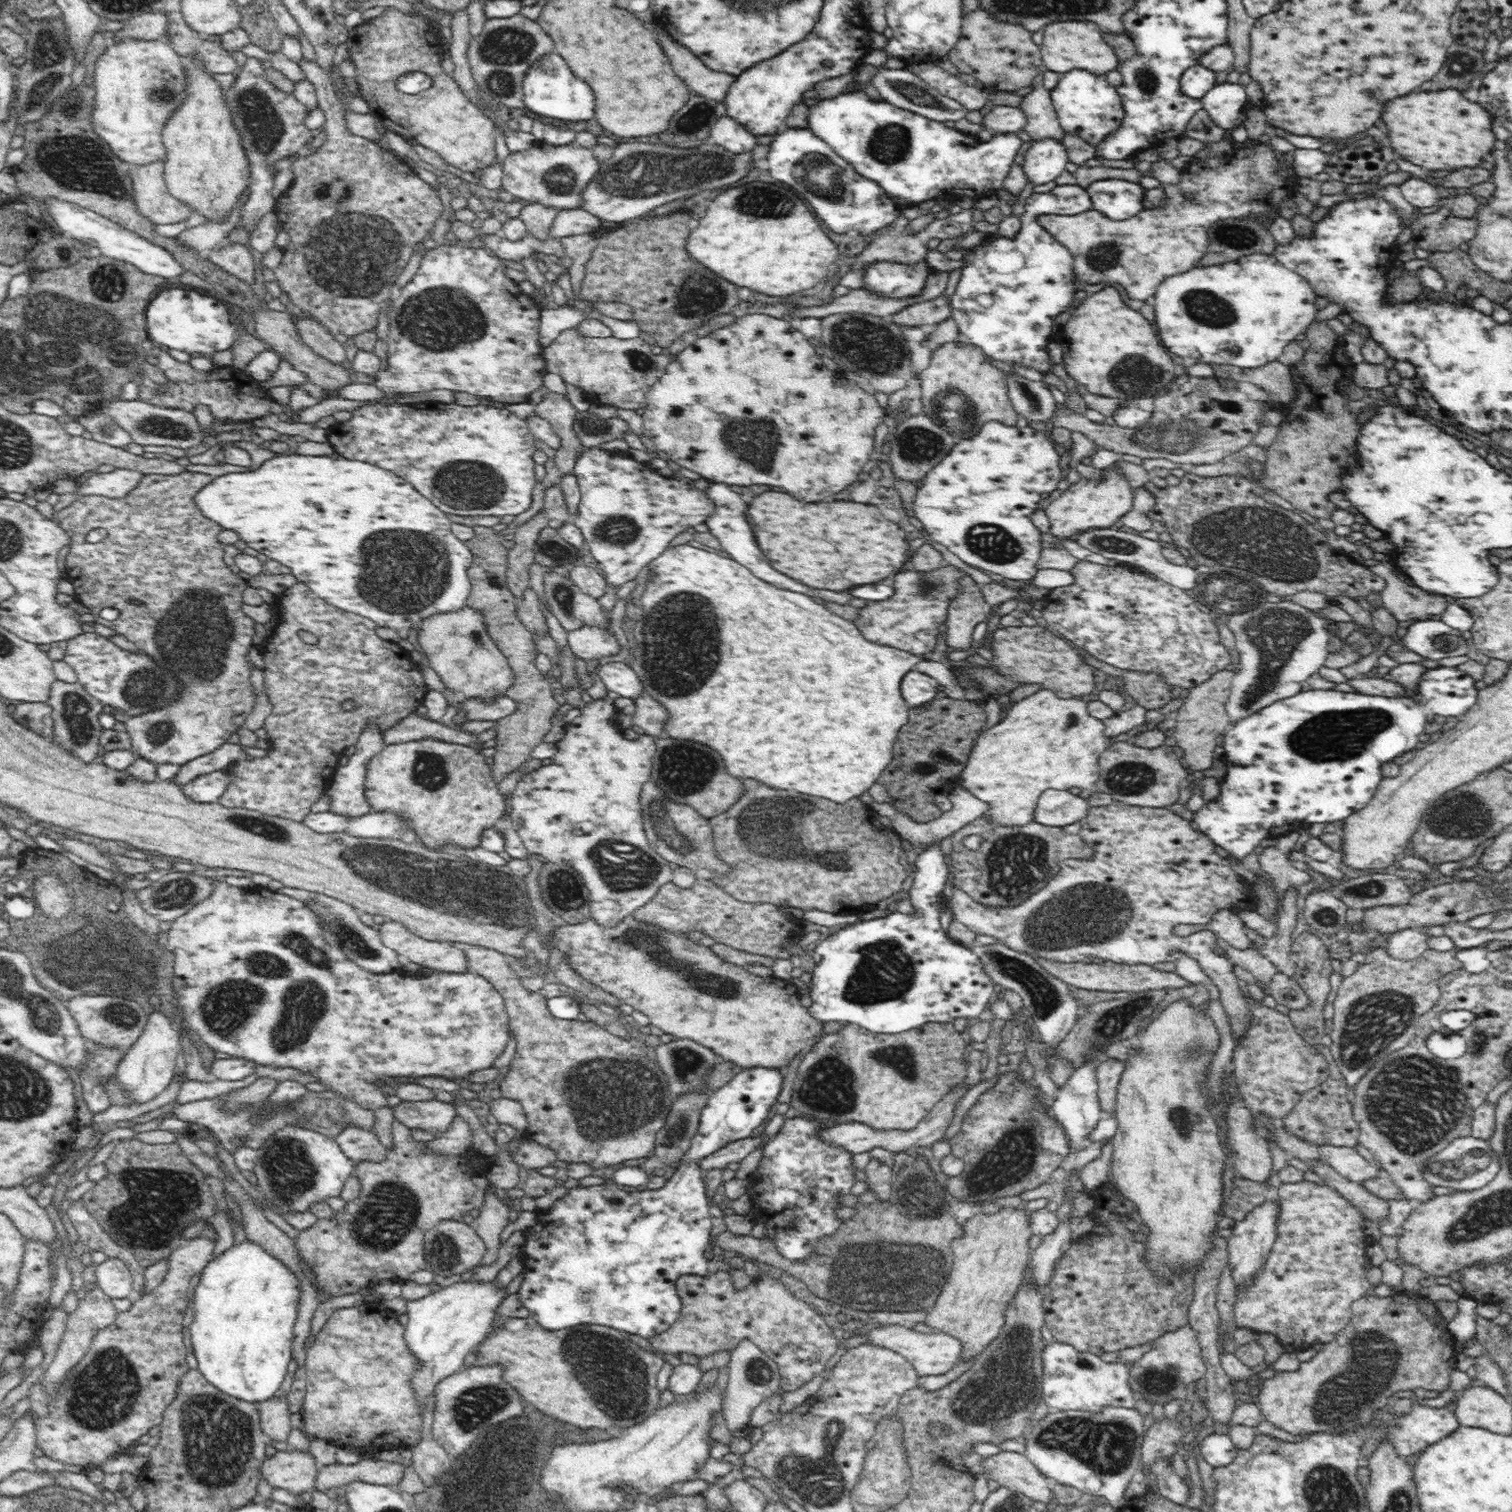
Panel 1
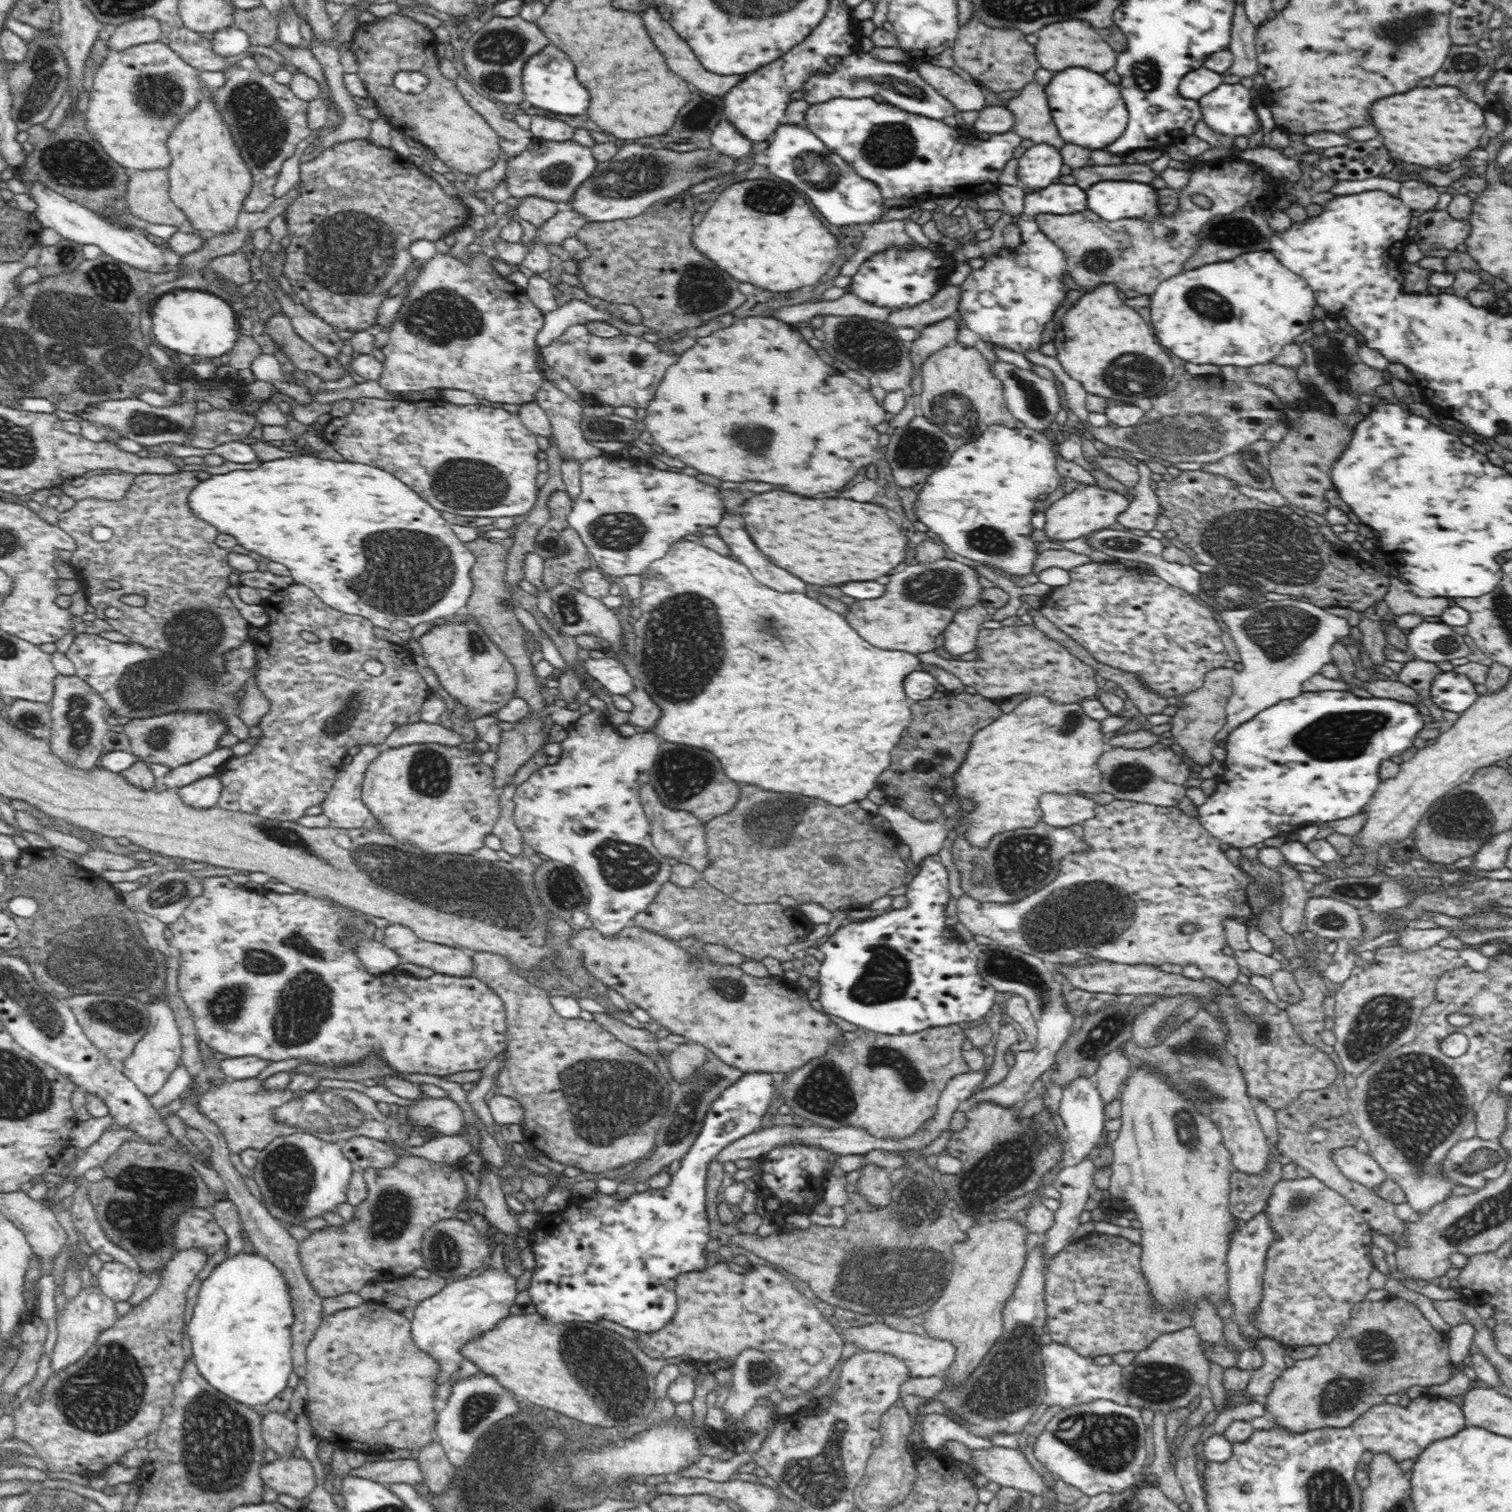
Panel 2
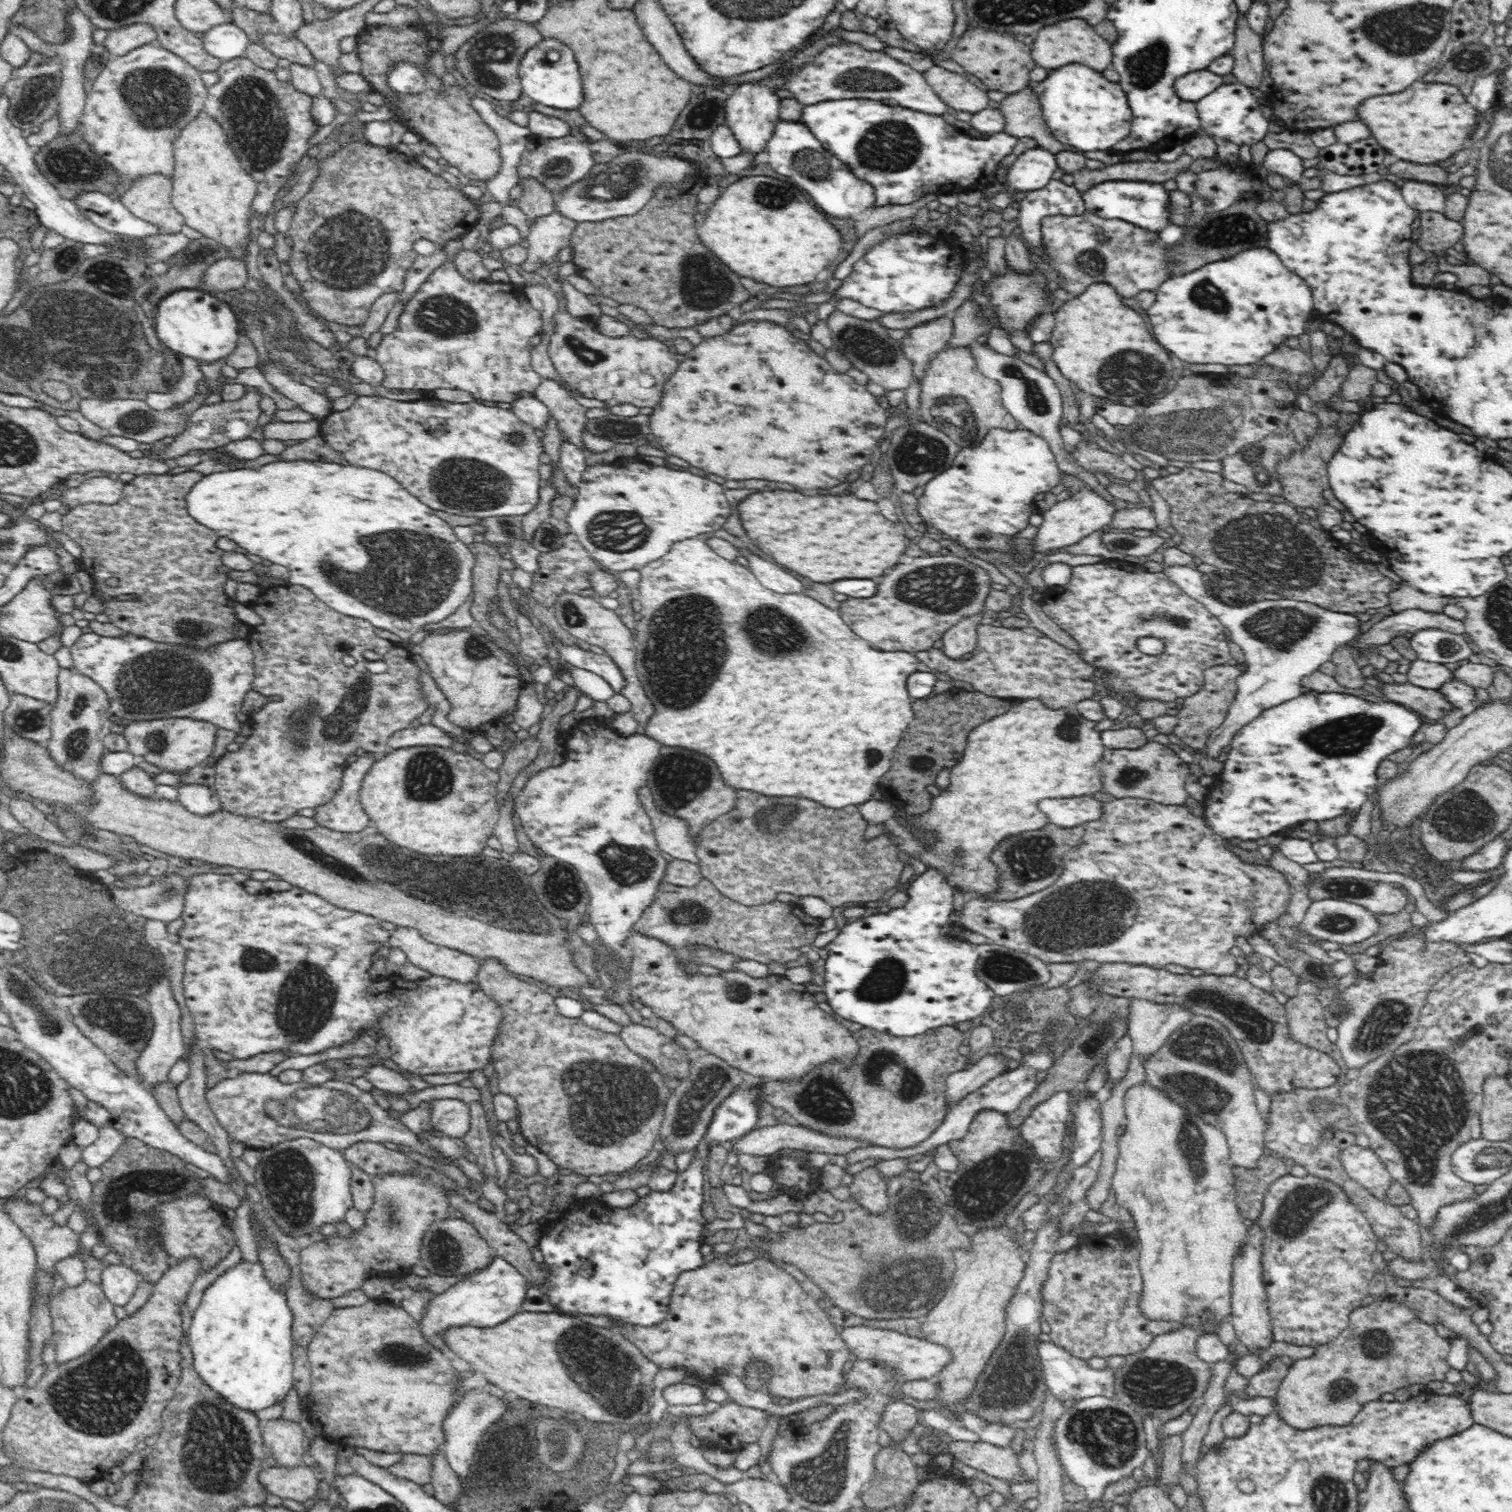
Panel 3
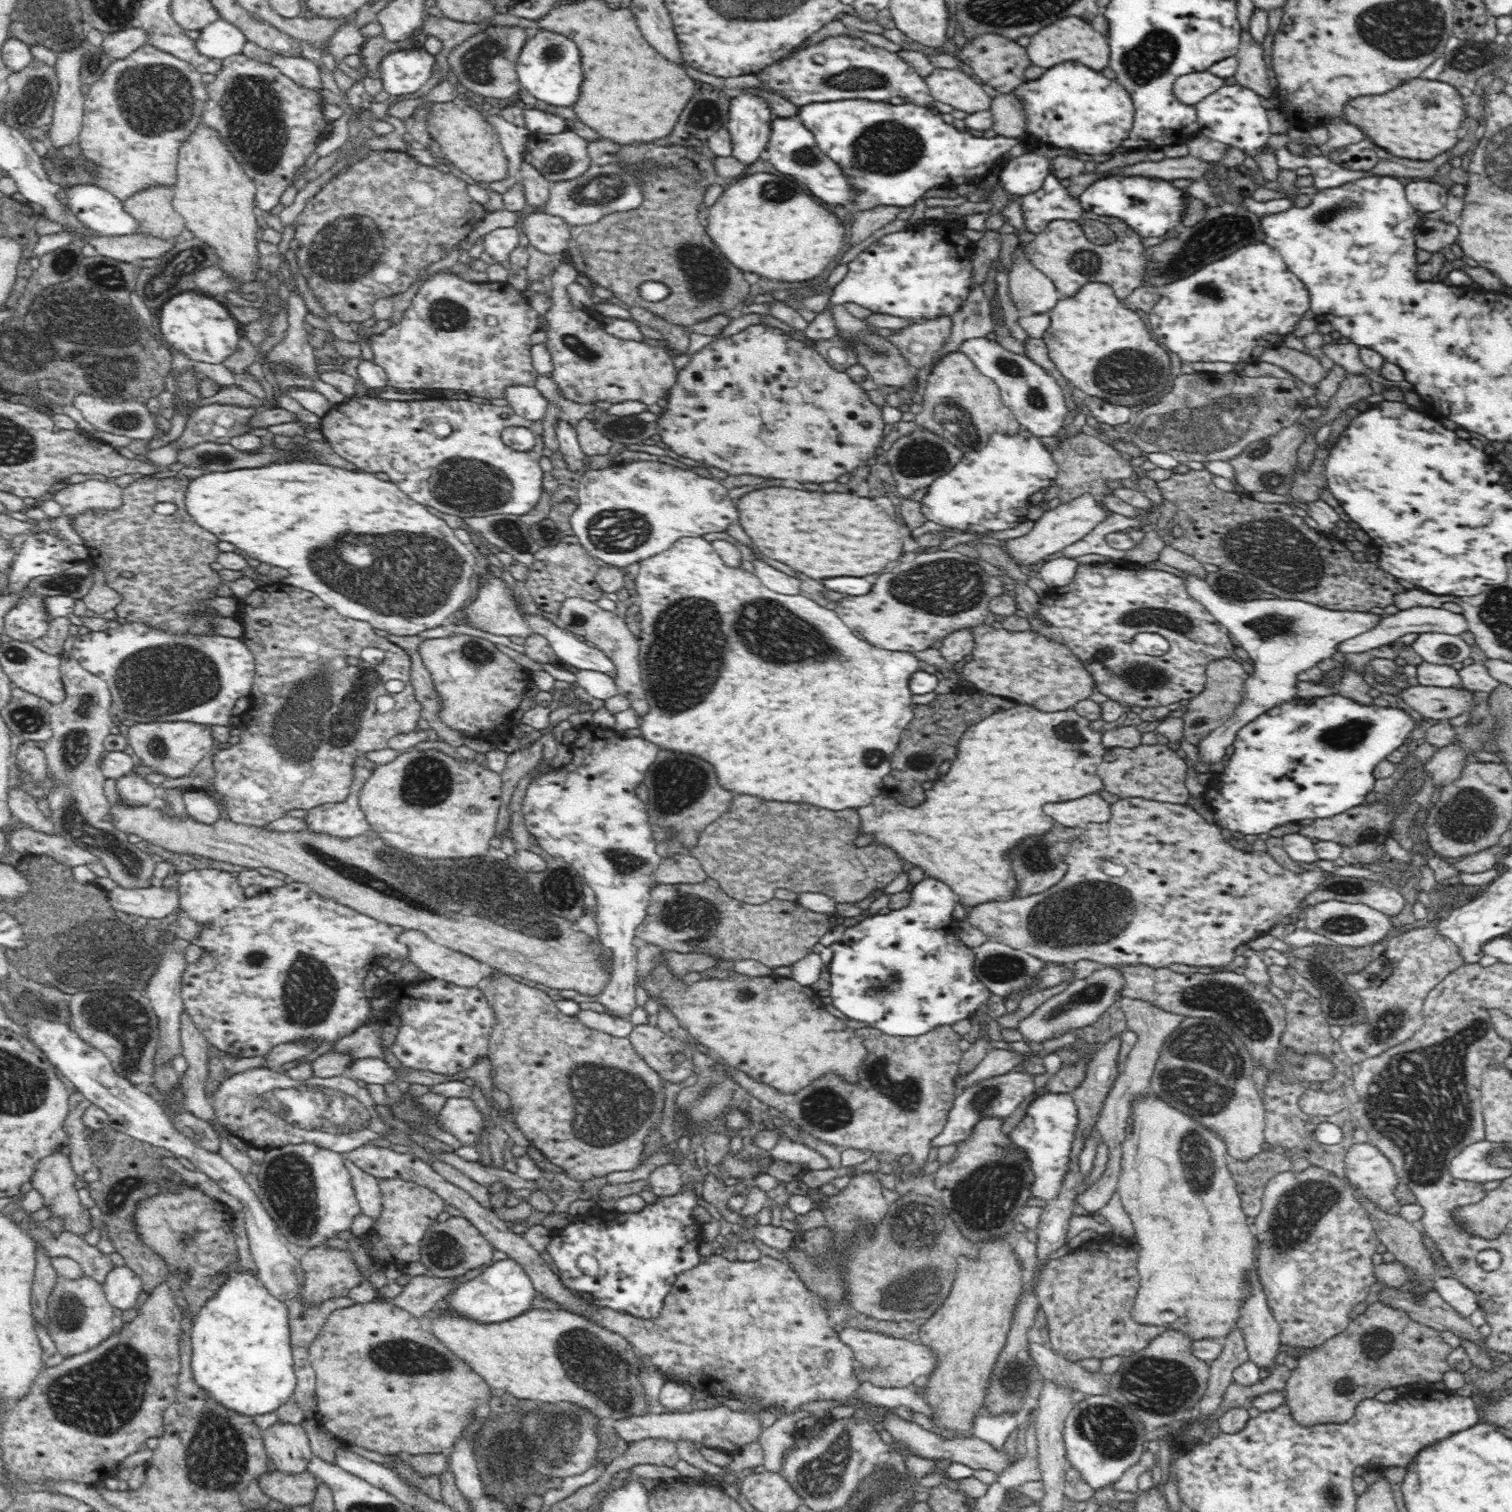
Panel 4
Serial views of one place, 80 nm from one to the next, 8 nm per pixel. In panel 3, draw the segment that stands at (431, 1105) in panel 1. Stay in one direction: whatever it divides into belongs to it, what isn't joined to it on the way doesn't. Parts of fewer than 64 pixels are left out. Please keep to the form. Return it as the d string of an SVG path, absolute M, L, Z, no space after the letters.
M451 1098L432 1100L431 1120L436 1132L446 1137L463 1139L470 1132L468 1103Z

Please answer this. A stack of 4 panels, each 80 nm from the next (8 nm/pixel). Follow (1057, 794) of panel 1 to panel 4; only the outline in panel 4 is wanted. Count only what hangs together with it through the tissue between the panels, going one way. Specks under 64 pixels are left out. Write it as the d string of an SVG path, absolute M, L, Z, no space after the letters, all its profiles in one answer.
M1094 793L1076 800L1046 804L1044 812L1052 816L1056 823L1065 827L1081 827L1085 823L1108 822L1111 804Z

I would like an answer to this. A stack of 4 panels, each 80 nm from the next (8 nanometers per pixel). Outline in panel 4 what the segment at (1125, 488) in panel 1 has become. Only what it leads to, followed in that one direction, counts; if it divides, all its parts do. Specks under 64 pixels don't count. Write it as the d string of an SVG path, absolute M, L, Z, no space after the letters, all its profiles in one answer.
M1082 494L1070 502L1061 503L1059 506L1048 509L1043 515L1034 521L1033 528L1024 536L1005 539L1005 552L1022 564L1030 565L1044 560L1050 554L1056 554L1067 546L1078 542L1086 534L1092 532L1100 522L1108 517L1108 509L1103 508L1100 502L1092 494Z

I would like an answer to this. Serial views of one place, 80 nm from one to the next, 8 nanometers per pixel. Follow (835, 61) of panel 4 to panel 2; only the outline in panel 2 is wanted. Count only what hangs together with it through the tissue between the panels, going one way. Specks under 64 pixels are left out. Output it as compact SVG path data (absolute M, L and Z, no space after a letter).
M869 53L852 54L846 58L842 66L838 66L836 74L814 74L804 84L804 98L808 104L820 104L832 98L874 98L882 96L885 102L898 106L902 110L926 116L931 119L942 120L947 116L954 116L960 112L953 102L944 98L933 86L920 78L915 66L903 63L884 62L874 58Z

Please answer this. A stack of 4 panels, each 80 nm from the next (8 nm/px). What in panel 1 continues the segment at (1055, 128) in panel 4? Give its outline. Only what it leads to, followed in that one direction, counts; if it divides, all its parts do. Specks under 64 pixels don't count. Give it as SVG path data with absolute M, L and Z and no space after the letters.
M1072 69L1069 73L1061 73L1050 96L1063 131L1075 134L1094 146L1118 130L1124 119L1123 104L1116 87L1109 84L1105 76L1087 70Z

